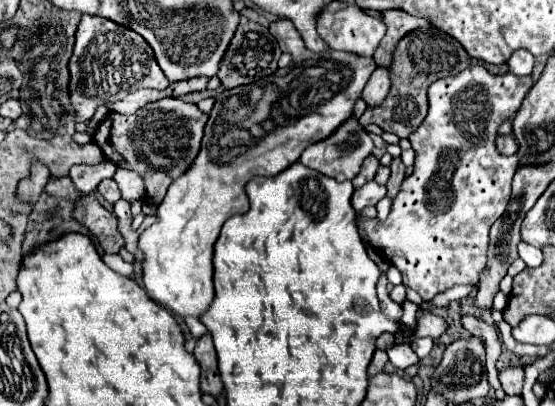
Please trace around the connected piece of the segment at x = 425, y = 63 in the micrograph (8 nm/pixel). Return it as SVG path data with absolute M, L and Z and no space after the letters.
M433 26L413 30L405 38L401 38L401 42L397 44L393 64L389 68L393 86L391 86L391 92L389 92L387 100L377 108L367 108L359 122L363 126L377 124L385 132L393 132L399 138L409 138L409 134L413 130L417 130L421 126L421 122L425 120L425 116L427 116L427 110L429 110L429 106L427 106L427 88L431 86L431 82L435 82L439 78L455 76L455 74L459 74L465 68L475 66L475 64L483 64L493 74L507 74L509 72L507 64L491 66L491 64L485 64L485 62L479 62L479 60L471 58L455 38L439 32Z

